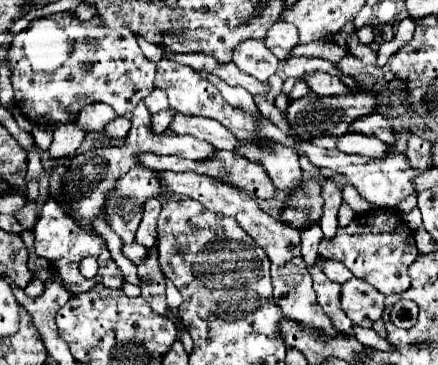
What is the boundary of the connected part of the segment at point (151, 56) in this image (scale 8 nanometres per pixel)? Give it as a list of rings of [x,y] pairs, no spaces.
[[[141,35],[137,37],[137,41],[139,41],[139,47],[143,49],[143,53],[145,53],[145,57],[147,57],[149,61],[153,61],[153,63],[161,61],[161,57],[163,57],[163,49],[161,49],[161,47],[157,47],[157,45],[149,43],[149,41],[147,41],[147,39],[143,39]]]

